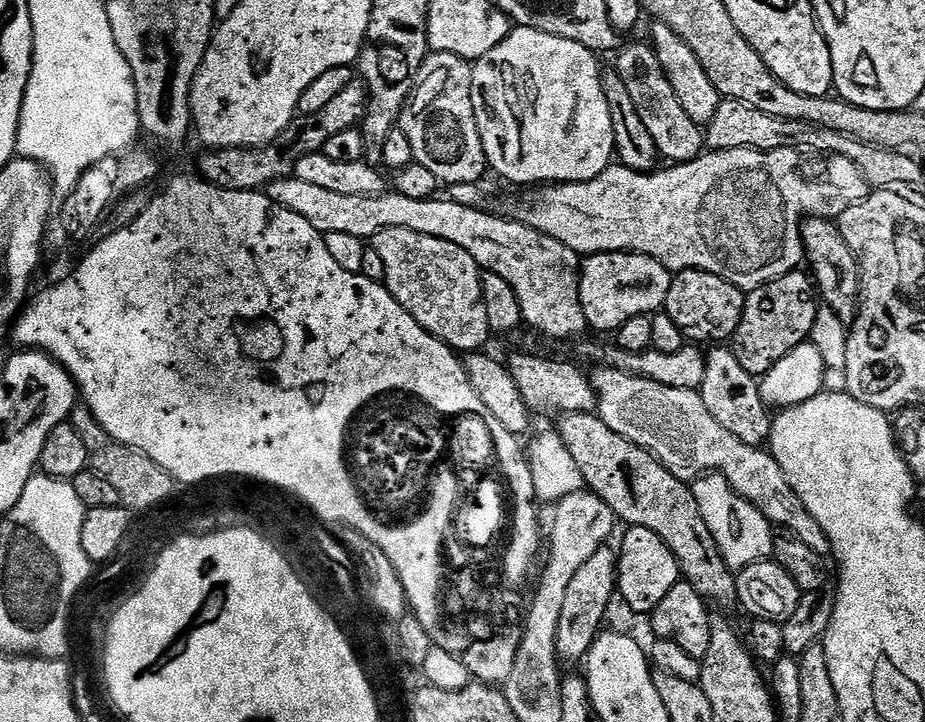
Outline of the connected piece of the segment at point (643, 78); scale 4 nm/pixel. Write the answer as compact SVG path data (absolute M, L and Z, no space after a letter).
M651 43L628 44L619 49L614 71L622 78L626 91L638 109L646 130L650 130L650 138L654 138L654 146L661 157L672 164L685 164L687 160L697 160L706 148L706 132L686 114L686 109L678 102L674 89L664 77L662 62L658 62L656 51Z

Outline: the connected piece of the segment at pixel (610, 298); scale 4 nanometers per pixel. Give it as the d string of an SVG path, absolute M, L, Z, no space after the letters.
M603 252L587 257L580 265L580 301L591 331L612 334L622 326L622 322L630 322L630 318L661 311L672 285L672 277L673 273L669 272L666 266L662 266L662 262L641 252Z

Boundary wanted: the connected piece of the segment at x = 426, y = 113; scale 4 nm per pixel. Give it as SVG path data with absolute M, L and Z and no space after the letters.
M429 51L420 67L420 79L400 113L398 127L405 132L407 141L413 151L413 161L430 170L440 182L451 186L454 184L480 184L484 172L489 171L486 150L482 146L482 138L478 134L478 122L474 118L474 102L472 101L472 64L458 54L450 52Z

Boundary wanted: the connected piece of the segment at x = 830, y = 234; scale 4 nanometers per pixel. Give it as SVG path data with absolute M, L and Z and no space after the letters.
M810 216L801 223L800 233L804 243L804 259L819 297L825 307L834 310L843 324L852 325L856 321L856 311L860 308L860 263L850 246L846 246L846 238L842 238L839 223Z

